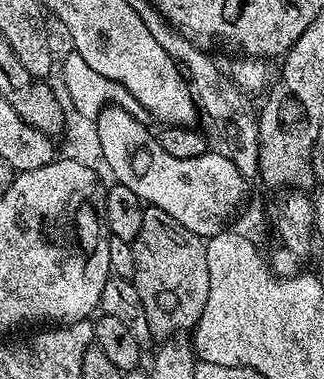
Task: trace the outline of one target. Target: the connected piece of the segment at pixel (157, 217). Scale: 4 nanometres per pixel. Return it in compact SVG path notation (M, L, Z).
M144 207L138 236L131 243L137 265L131 281L139 292L139 300L143 300L143 312L147 312L154 332L189 332L203 316L209 295L205 244L206 239L188 231L162 208Z

